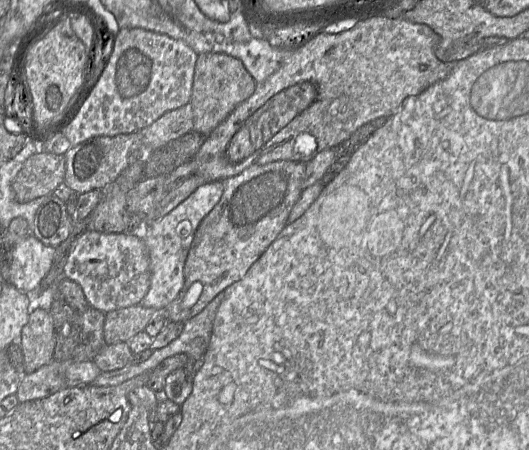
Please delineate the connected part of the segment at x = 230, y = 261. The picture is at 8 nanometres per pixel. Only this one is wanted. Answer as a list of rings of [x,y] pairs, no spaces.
[[[281,160],[270,162],[264,165],[253,165],[245,169],[240,174],[223,180],[222,182],[224,183],[224,192],[221,199],[215,205],[215,207],[207,214],[207,216],[202,220],[198,229],[195,232],[184,265],[184,286],[180,294],[168,306],[166,306],[162,310],[157,310],[155,313],[163,313],[166,320],[169,322],[184,323],[196,314],[198,314],[200,311],[202,311],[219,293],[223,293],[226,290],[226,288],[228,288],[231,284],[242,279],[246,275],[250,267],[253,265],[253,263],[264,253],[264,251],[270,246],[270,244],[278,237],[280,232],[288,224],[289,214],[295,203],[298,201],[303,190],[303,179],[306,170],[305,163],[306,162]]]

